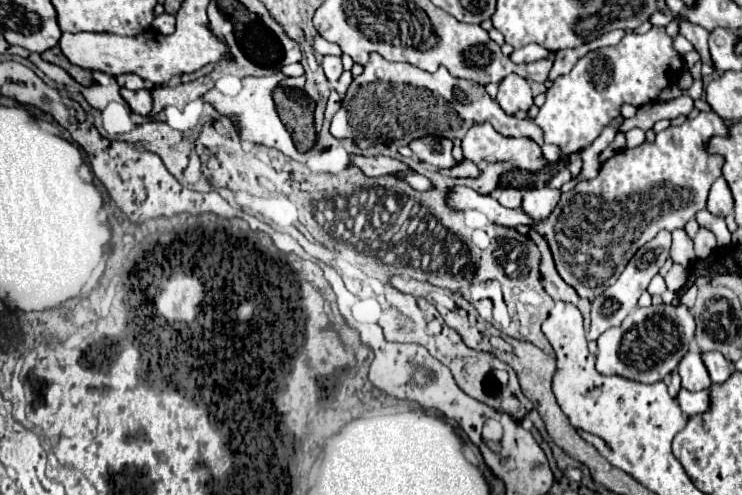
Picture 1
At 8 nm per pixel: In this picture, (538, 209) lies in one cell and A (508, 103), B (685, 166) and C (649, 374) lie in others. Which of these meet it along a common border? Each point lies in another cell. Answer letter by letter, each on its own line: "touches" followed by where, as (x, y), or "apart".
A: apart
B: touches (551, 212)
C: apart

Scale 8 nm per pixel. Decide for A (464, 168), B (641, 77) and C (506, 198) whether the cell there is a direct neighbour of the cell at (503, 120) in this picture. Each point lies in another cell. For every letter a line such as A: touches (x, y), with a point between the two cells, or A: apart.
A: apart
B: touches (541, 129)
C: apart

